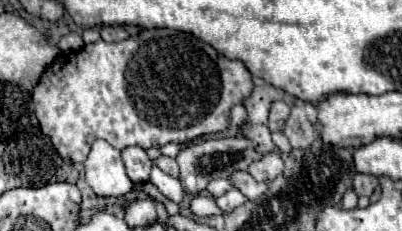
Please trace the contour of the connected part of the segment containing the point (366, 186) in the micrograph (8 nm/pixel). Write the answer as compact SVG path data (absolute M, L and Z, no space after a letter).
M355 174L353 190L357 192L357 196L371 196L377 186L379 186L379 180L377 180L375 176L369 176L369 174Z

